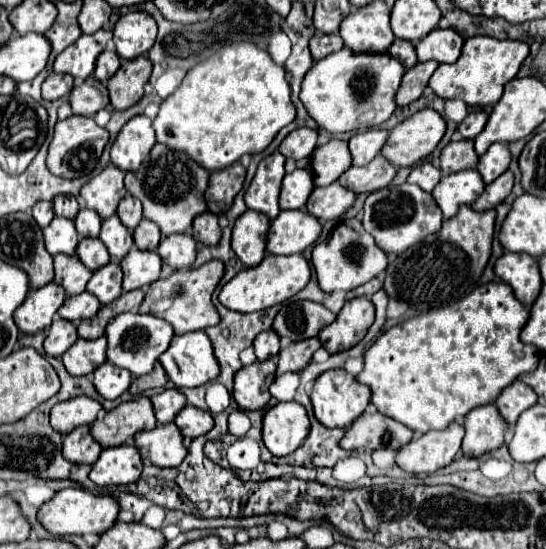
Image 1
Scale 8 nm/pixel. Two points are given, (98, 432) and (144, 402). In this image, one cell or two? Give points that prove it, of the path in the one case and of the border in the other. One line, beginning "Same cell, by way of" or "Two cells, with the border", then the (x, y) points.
Same cell, by way of (111, 432), (113, 422)

